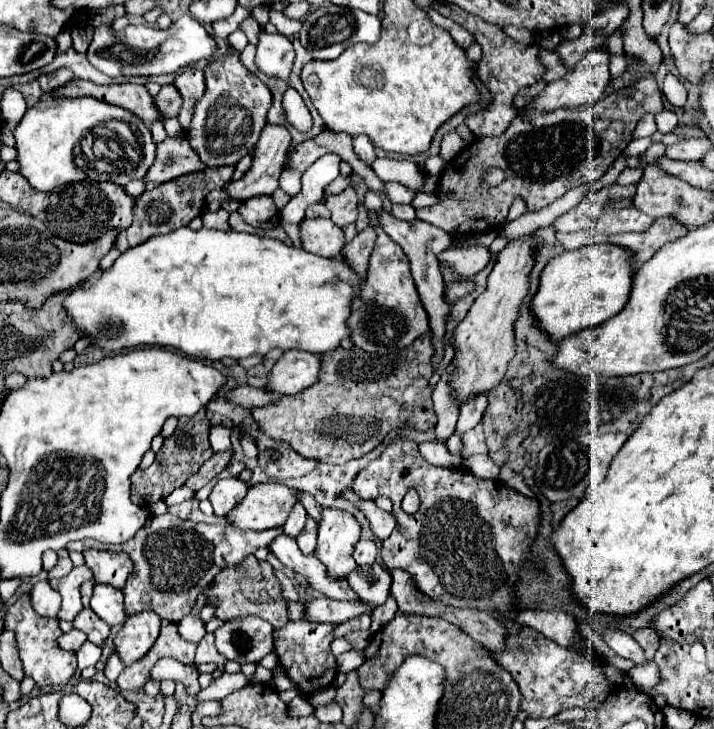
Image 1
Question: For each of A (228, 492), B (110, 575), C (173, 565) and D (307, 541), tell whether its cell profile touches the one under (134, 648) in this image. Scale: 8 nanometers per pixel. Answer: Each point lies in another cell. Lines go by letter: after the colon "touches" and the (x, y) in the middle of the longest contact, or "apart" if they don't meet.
A: apart
B: apart
C: touches (147, 610)
D: apart

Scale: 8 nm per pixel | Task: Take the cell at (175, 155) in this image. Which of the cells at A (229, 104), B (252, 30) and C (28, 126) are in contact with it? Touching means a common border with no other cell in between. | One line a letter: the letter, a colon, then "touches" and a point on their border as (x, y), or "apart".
A: touches (194, 151)
B: apart
C: touches (152, 162)

